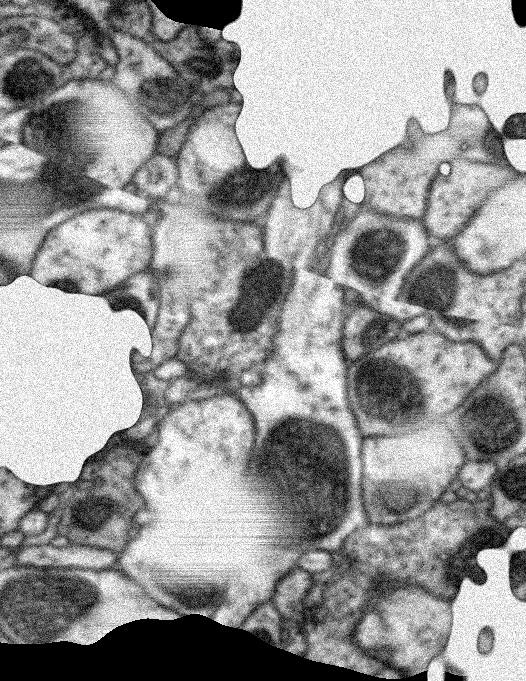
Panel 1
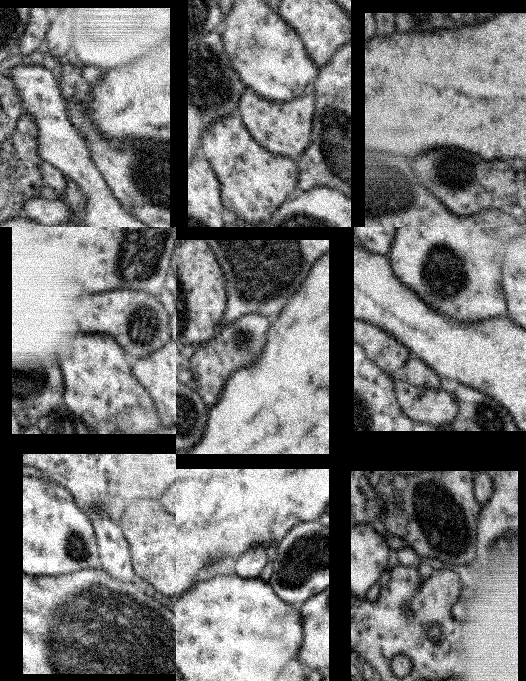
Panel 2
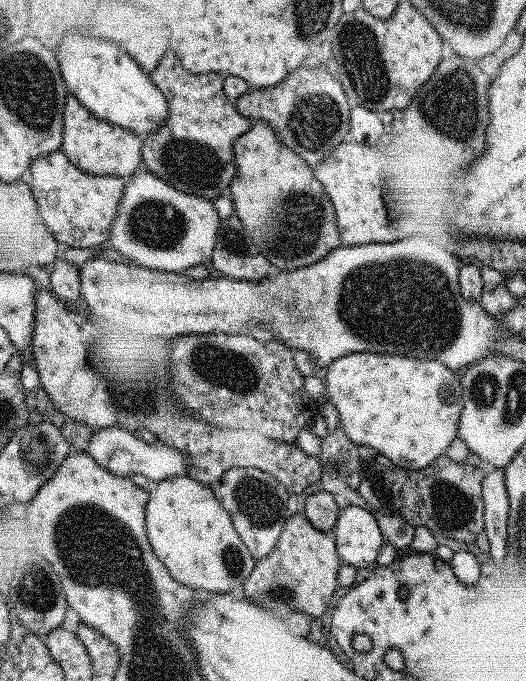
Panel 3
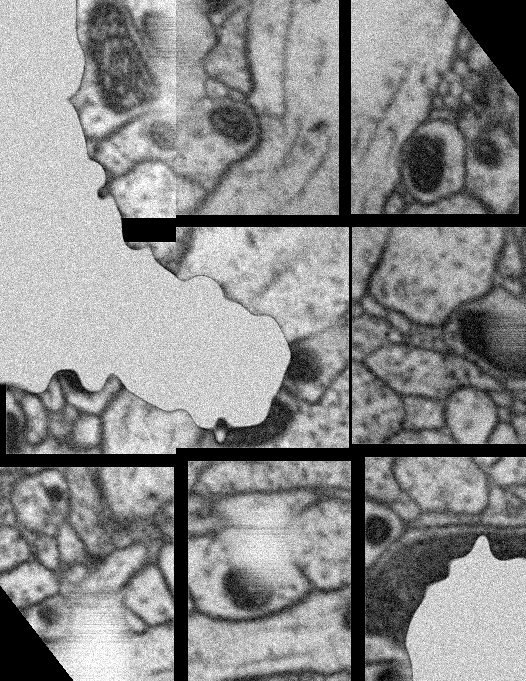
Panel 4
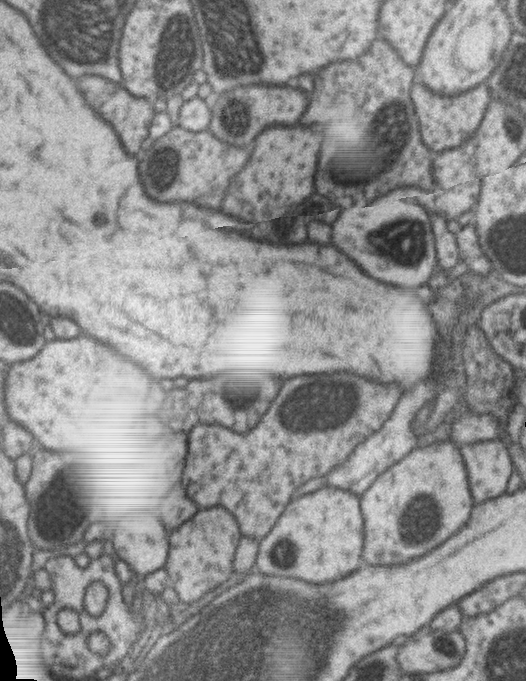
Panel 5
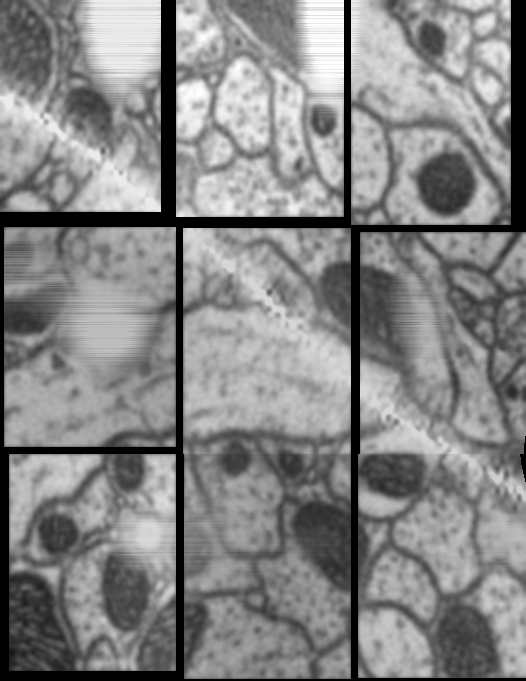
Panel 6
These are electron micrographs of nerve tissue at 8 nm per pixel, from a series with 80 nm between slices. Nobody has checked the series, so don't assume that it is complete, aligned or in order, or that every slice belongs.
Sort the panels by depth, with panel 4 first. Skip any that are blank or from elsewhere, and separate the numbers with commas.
4, 5, 2, 6, 3, 1

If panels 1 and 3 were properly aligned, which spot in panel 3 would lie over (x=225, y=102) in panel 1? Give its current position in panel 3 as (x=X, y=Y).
(x=34, y=390)

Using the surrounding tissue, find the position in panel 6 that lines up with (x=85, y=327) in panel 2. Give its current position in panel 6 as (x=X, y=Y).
(x=250, y=562)

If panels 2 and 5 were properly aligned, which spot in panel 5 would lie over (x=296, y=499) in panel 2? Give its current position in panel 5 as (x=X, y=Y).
(x=44, y=254)

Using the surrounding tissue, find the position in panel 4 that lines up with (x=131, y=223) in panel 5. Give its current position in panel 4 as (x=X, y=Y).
(x=295, y=149)

